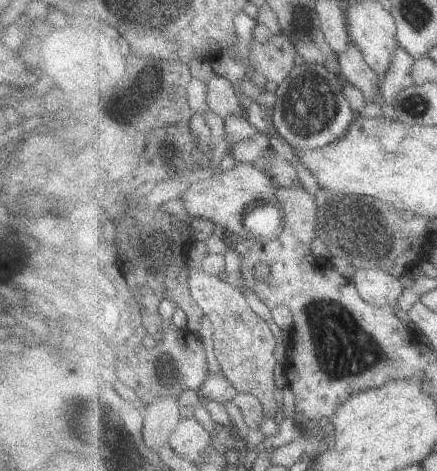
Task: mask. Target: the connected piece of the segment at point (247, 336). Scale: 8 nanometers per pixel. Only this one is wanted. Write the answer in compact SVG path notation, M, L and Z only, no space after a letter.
M203 270L190 271L190 290L196 302L206 313L212 325L214 325L214 353L219 362L222 373L234 384L239 393L254 394L260 398L265 407L265 417L276 417L282 411L282 404L278 403L276 397L276 367L278 367L278 359L276 355L276 347L278 347L278 339L270 327L270 321L266 321L264 317L260 317L248 303L246 294L240 291L241 285L233 279L222 276L210 275Z

